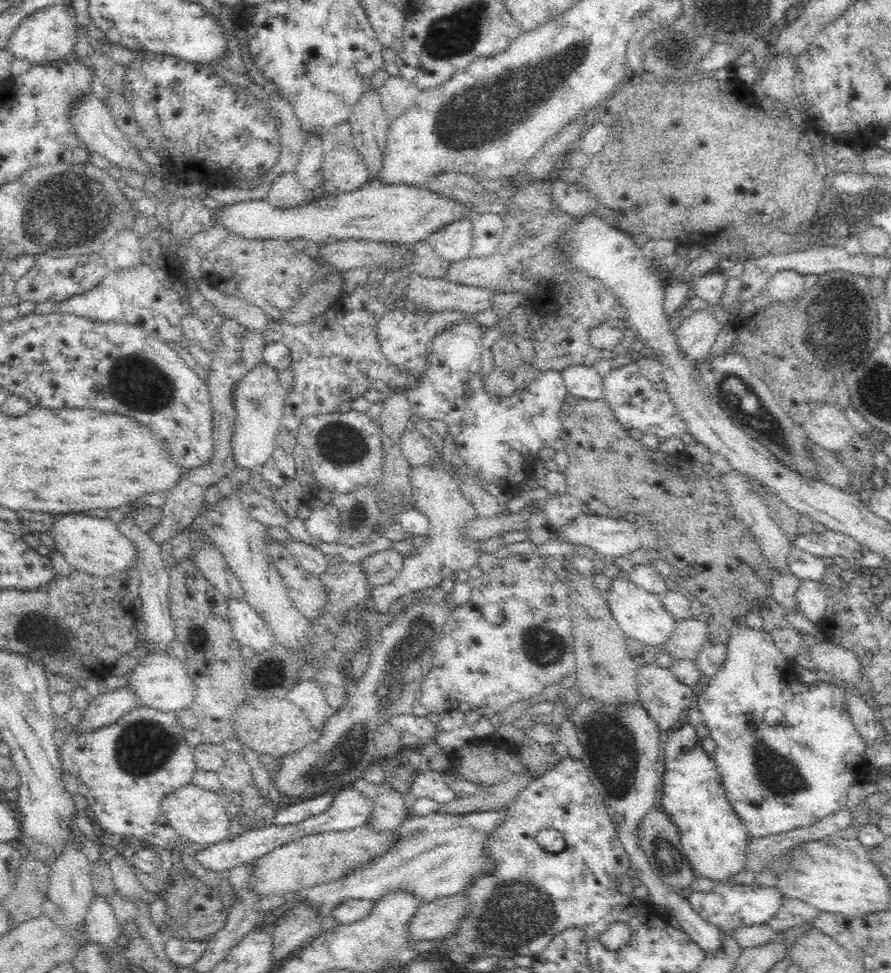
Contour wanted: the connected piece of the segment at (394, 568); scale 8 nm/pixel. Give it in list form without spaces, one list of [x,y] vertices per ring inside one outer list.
[[[385,549],[376,552],[360,561],[362,573],[371,588],[390,583],[402,570],[400,554],[396,549]]]

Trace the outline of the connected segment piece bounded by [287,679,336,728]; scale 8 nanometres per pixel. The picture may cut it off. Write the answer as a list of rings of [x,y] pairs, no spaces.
[[[317,679],[300,680],[289,690],[287,699],[297,704],[308,715],[314,728],[320,727],[322,722],[336,712],[327,703],[325,692]]]

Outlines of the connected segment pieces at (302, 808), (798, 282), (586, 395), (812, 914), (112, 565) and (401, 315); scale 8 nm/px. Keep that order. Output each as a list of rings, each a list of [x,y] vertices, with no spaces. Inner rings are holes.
[[[334,794],[318,795],[308,800],[300,800],[288,805],[279,804],[275,810],[273,824],[278,826],[286,826],[288,824],[296,824],[307,818],[322,814],[333,802]]]
[[[784,269],[773,274],[766,282],[765,292],[775,302],[792,301],[803,293],[804,275]]]
[[[572,365],[561,370],[560,374],[562,375],[564,385],[566,385],[566,392],[568,395],[574,395],[586,400],[602,399],[603,378],[596,372],[595,366]]]
[[[785,898],[780,910],[768,921],[767,926],[782,933],[804,923],[812,926],[820,912],[802,900]]]
[[[65,513],[56,516],[52,529],[47,533],[53,540],[53,548],[60,552],[75,570],[109,578],[123,571],[135,571],[137,548],[118,531],[117,524],[109,518],[92,518],[88,514]]]
[[[392,309],[378,321],[376,333],[383,355],[400,370],[411,377],[416,377],[426,370],[426,346],[444,328],[452,328],[458,322],[467,320],[470,324],[479,324],[474,315],[462,312],[444,311],[434,312],[429,315],[416,315],[406,309]]]

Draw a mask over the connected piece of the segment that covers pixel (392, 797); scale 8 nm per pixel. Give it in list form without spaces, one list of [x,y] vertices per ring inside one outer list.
[[[360,778],[350,785],[372,800],[372,812],[365,826],[376,832],[394,831],[411,815],[410,809],[405,806],[405,796],[392,786],[392,782],[372,784]]]

